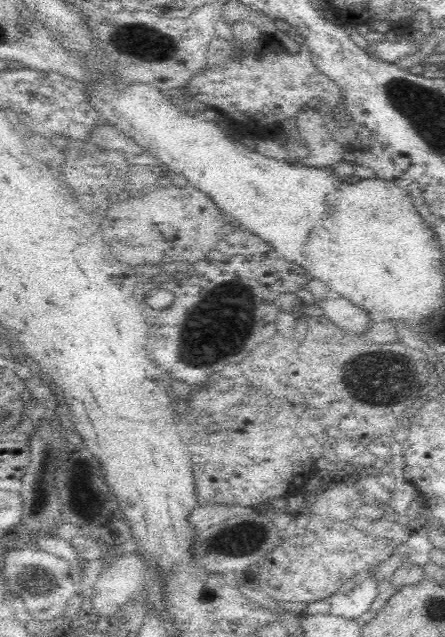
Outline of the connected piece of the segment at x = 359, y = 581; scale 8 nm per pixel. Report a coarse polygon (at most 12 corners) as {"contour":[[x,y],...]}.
{"contour":[[360,571],[304,613],[356,620],[378,594],[375,571]]}

